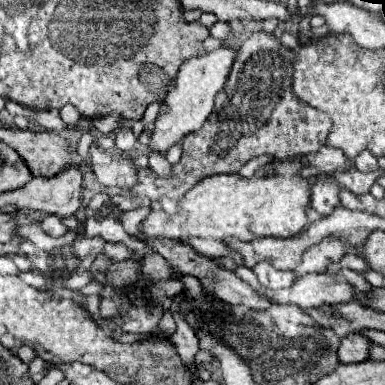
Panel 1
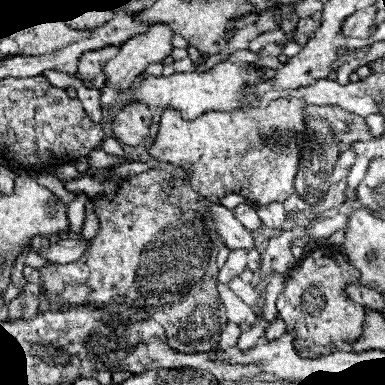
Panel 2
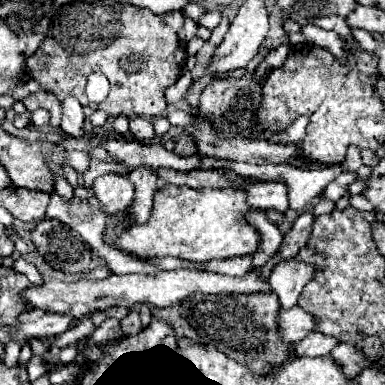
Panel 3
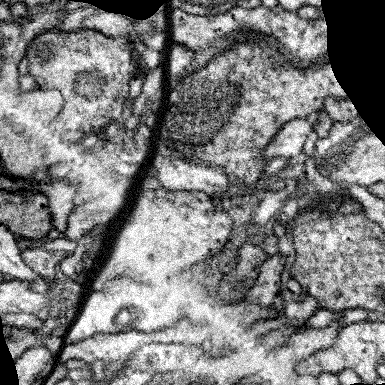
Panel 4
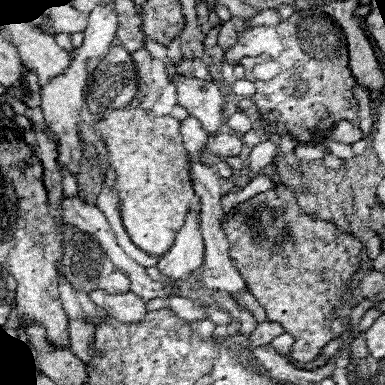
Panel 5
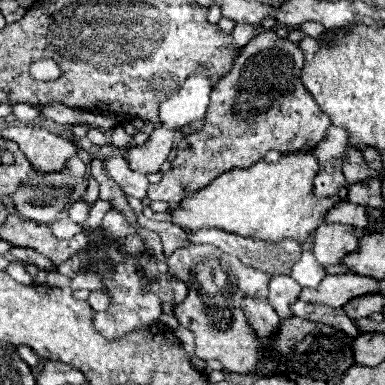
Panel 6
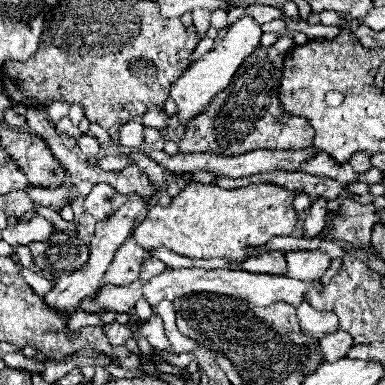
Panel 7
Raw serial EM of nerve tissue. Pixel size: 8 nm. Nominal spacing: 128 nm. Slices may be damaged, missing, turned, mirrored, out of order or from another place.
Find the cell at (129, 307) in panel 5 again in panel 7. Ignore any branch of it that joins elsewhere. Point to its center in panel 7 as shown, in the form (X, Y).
(305, 265)

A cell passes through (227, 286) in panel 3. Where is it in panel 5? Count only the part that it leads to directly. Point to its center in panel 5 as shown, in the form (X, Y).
(38, 52)

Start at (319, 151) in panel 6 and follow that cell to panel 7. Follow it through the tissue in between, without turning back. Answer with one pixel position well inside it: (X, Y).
(318, 213)

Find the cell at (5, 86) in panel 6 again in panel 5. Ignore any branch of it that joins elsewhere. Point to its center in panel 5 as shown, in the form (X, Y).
(313, 94)

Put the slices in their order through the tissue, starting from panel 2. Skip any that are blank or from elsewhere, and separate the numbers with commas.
2, 4, 5, 3, 7, 1, 6

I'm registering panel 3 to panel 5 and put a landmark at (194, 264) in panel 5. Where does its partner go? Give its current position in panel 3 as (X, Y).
(261, 212)

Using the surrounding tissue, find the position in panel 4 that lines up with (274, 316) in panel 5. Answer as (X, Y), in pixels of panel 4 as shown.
(309, 111)

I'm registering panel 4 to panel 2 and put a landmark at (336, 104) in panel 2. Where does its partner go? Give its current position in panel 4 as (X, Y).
(67, 289)

